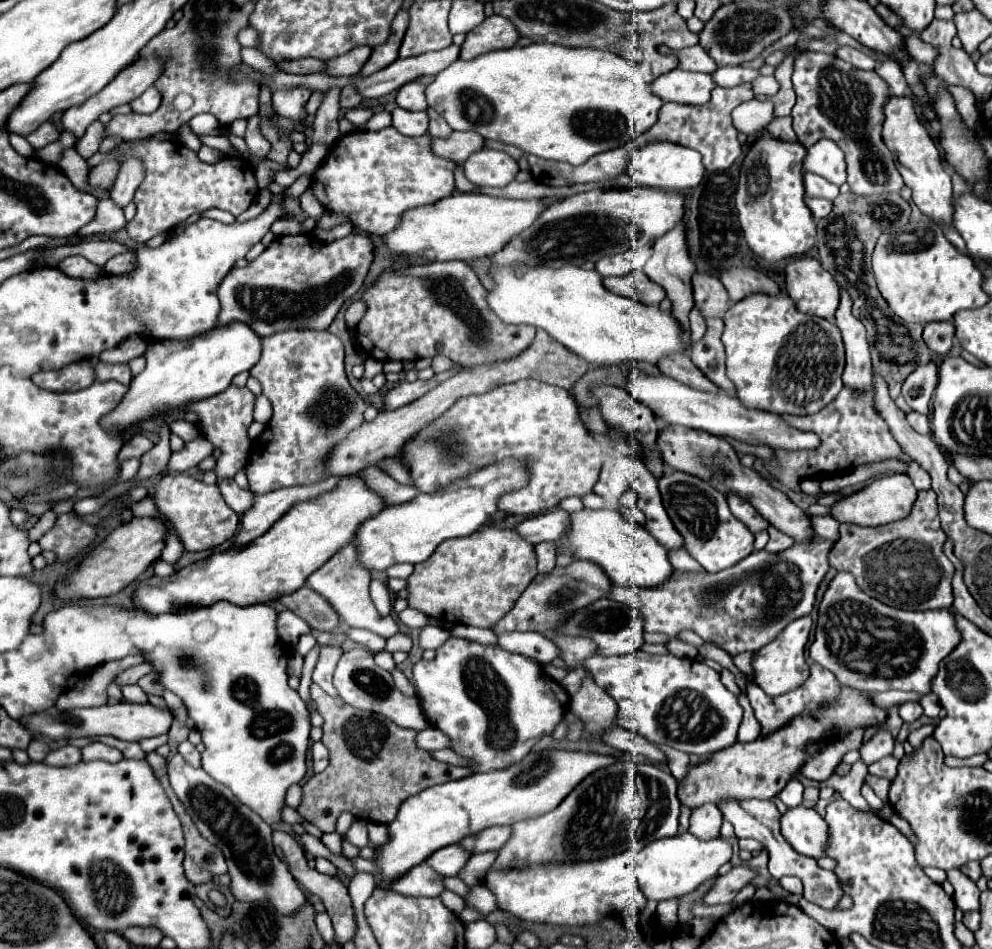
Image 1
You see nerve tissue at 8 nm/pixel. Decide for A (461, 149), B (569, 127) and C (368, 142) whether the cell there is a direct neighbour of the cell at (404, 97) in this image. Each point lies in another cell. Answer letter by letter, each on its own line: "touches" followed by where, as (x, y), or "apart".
A: apart
B: touches (426, 97)
C: apart

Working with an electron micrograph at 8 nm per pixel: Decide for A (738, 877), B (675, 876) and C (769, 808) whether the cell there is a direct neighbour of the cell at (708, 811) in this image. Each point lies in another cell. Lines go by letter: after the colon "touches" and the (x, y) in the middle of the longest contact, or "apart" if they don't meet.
A: apart
B: touches (702, 839)
C: touches (720, 811)

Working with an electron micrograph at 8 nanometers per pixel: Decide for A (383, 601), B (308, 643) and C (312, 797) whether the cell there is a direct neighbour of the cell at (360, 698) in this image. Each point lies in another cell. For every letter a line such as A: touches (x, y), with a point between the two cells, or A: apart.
A: apart
B: apart
C: touches (377, 713)

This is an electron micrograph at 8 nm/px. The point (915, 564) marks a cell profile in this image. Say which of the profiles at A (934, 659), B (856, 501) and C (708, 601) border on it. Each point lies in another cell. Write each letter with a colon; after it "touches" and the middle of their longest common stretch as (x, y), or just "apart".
A: touches (884, 602)
B: touches (887, 522)
C: touches (828, 555)

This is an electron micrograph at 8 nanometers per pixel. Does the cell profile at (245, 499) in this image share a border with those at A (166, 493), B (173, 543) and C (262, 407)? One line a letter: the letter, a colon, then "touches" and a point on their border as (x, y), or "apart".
A: touches (224, 500)
B: apart
C: apart

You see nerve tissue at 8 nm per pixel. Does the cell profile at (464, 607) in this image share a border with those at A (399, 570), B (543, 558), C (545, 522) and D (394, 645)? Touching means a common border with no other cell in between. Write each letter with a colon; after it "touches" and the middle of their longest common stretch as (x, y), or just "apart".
A: touches (410, 573)
B: touches (536, 559)
C: touches (524, 538)
D: apart

